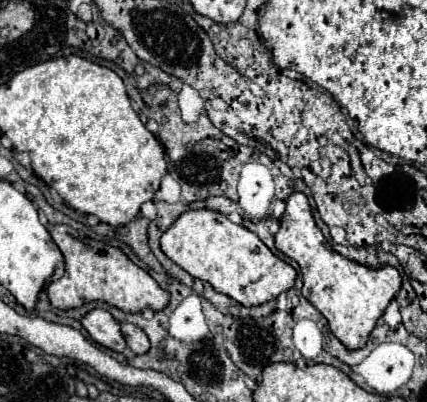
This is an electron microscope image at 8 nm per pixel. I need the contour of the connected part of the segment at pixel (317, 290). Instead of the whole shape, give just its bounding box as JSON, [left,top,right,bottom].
[274,191,402,349]

